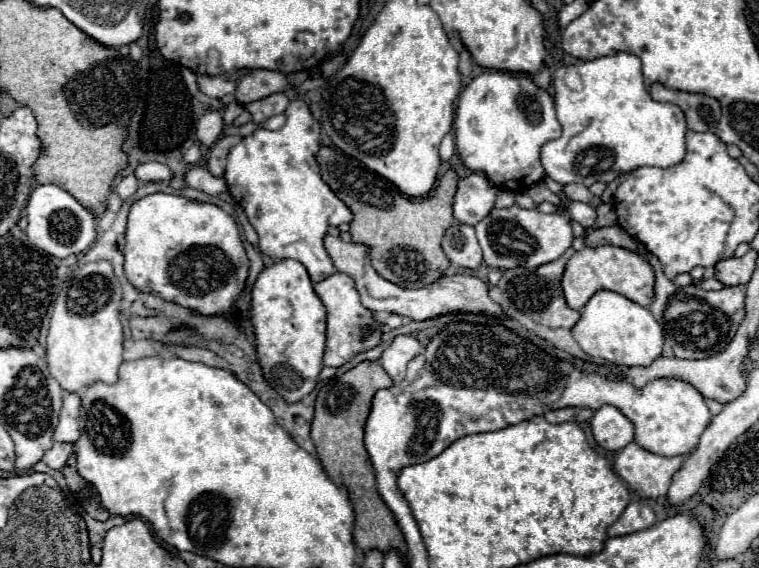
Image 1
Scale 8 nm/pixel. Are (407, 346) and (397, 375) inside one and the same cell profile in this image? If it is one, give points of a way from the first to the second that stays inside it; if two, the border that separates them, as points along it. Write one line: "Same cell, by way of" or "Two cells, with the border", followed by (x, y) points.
Same cell, by way of (395, 351)

